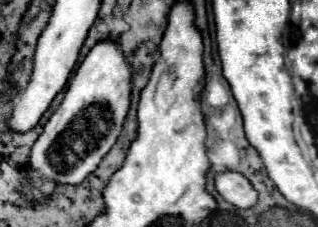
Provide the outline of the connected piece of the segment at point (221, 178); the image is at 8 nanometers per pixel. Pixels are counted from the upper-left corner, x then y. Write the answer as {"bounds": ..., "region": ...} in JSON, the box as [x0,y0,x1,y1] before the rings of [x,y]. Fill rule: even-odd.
{"bounds":[215,172,257,208],"region":[[[223,172],[215,178],[217,192],[237,208],[253,208],[257,204],[257,190],[253,184],[239,172]]]}

